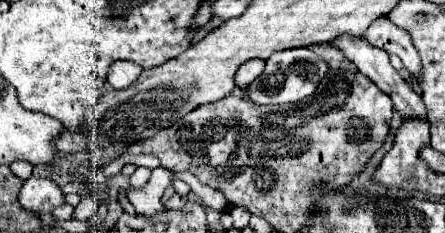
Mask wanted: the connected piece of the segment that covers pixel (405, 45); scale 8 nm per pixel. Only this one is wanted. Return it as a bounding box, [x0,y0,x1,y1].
[364,18,422,82]

